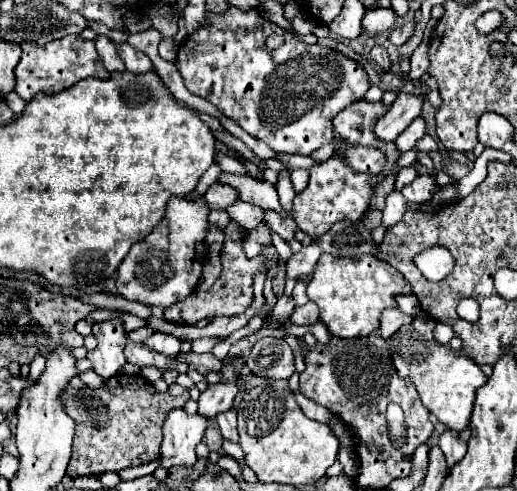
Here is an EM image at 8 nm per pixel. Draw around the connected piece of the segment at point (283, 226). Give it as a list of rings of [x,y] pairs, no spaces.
[[[266,211],[264,221],[266,221],[266,225],[268,225],[272,231],[276,231],[284,241],[294,239],[294,235],[296,235],[296,231],[298,231],[298,225],[296,225],[292,219],[280,217],[276,211]]]

